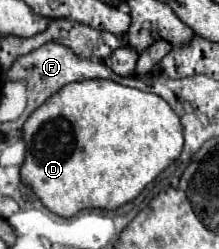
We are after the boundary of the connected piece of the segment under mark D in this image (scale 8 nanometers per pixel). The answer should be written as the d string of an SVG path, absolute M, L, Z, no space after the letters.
M102 79L64 85L56 97L50 97L28 117L22 139L26 143L26 157L20 167L20 181L38 195L44 207L60 217L72 217L82 209L122 207L174 163L184 145L180 119L162 97Z

